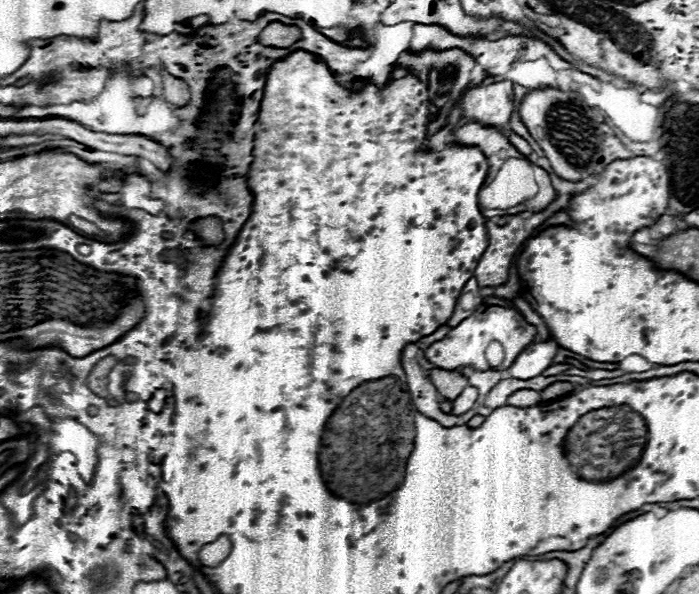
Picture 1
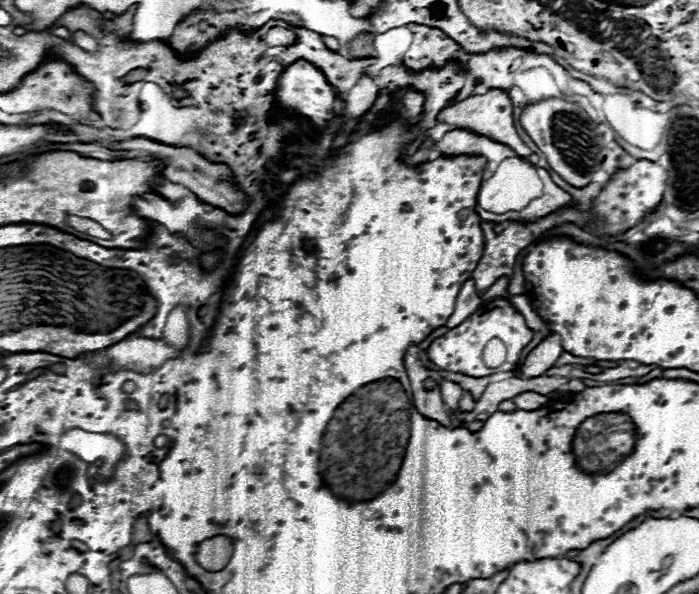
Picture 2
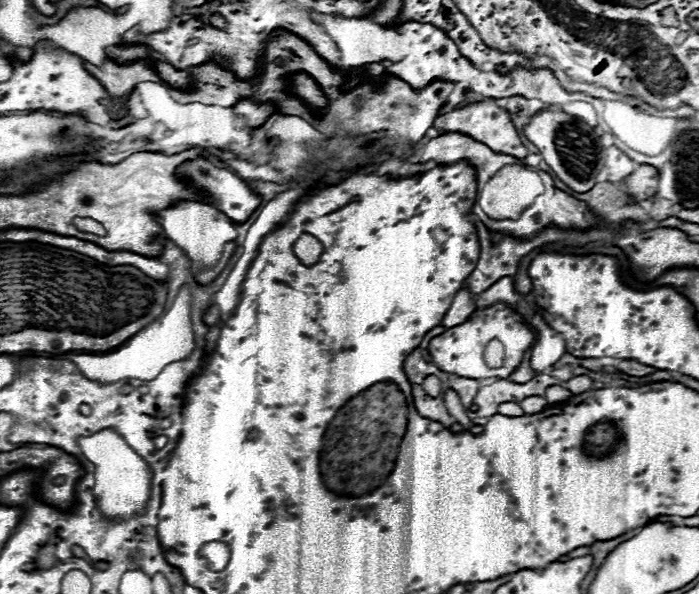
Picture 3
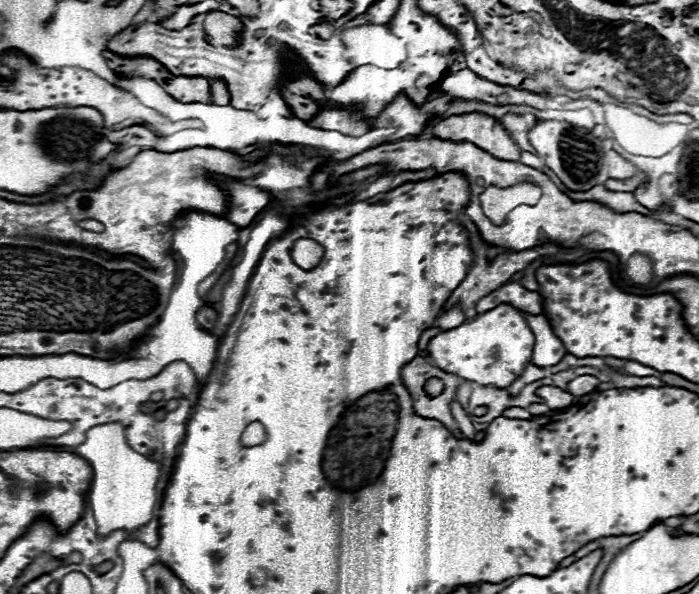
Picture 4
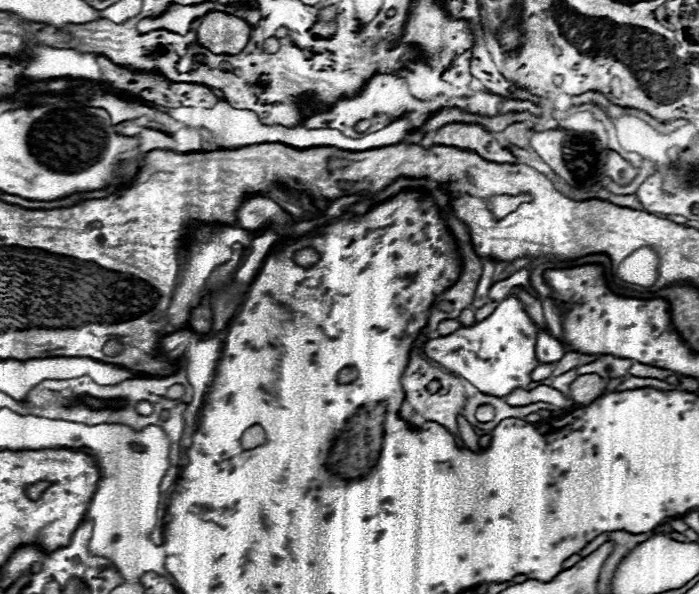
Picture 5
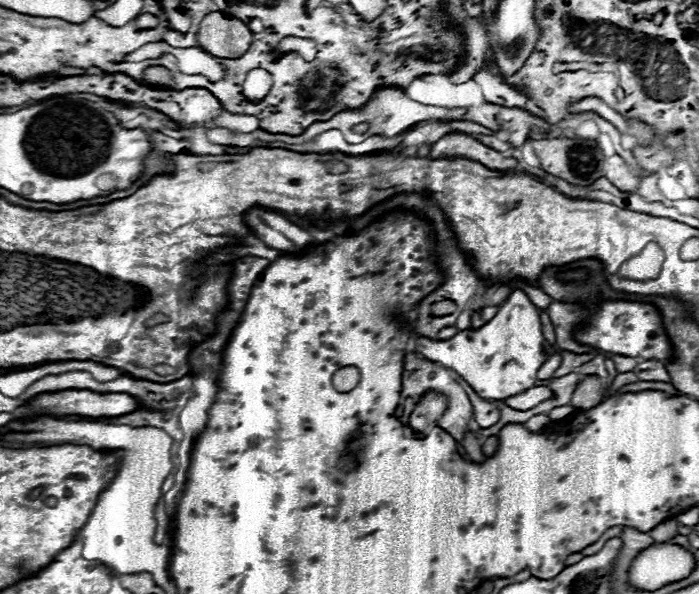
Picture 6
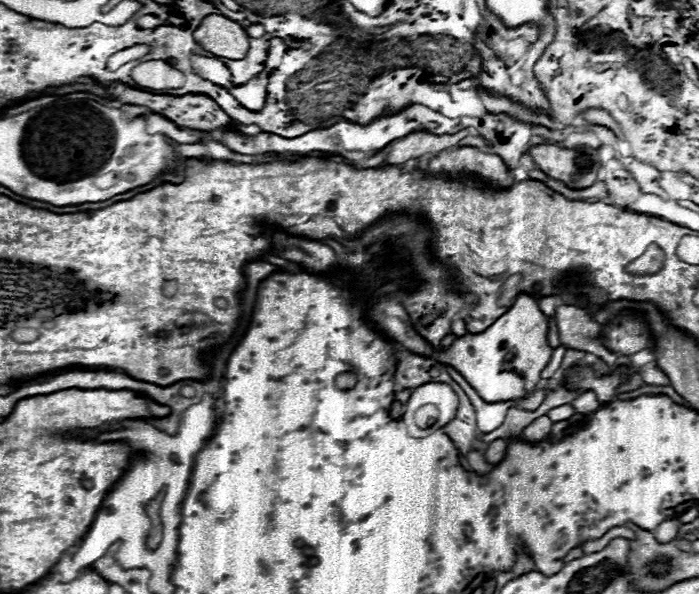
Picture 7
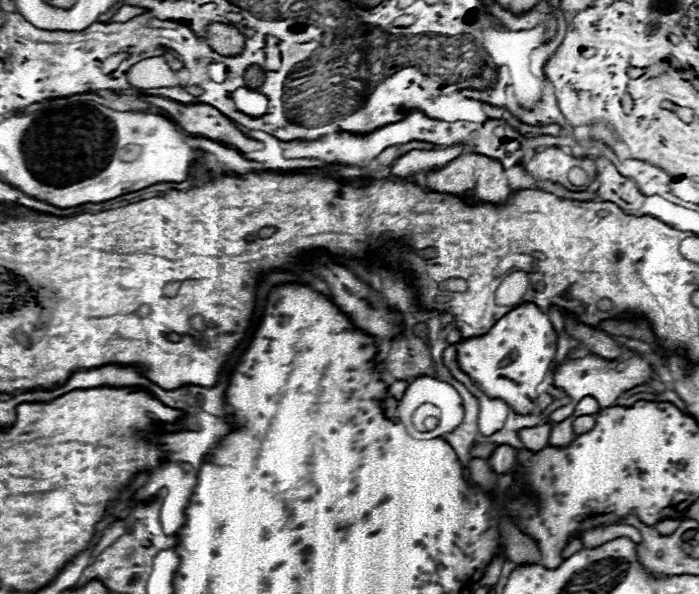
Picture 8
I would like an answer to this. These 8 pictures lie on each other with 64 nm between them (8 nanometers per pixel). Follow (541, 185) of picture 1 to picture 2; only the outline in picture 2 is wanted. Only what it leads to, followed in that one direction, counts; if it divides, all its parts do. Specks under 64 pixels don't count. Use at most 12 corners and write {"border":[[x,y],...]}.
{"border":[[536,168],[544,194],[516,214],[476,208],[486,222],[536,222],[562,206],[576,206],[544,168]]}

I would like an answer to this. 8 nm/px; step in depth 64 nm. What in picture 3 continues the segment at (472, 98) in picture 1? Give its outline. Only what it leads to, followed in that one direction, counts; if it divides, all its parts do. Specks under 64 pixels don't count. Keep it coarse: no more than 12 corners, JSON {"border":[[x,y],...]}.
{"border":[[494,100],[440,114],[434,128],[522,160],[506,110]]}

